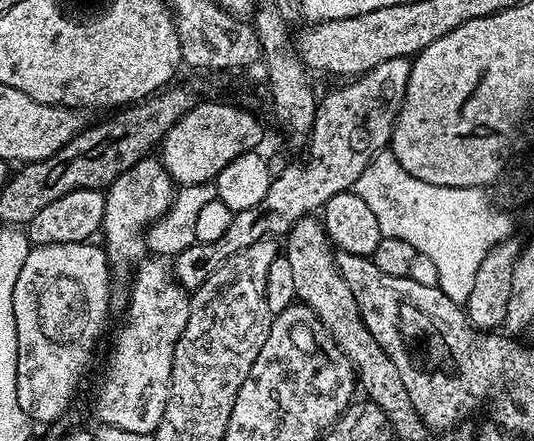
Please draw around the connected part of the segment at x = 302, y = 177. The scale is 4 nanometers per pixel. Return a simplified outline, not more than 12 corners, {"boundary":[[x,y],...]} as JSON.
{"boundary":[[411,59],[320,98],[307,160],[212,243],[173,257],[194,293],[233,253],[286,236],[391,142]]}

